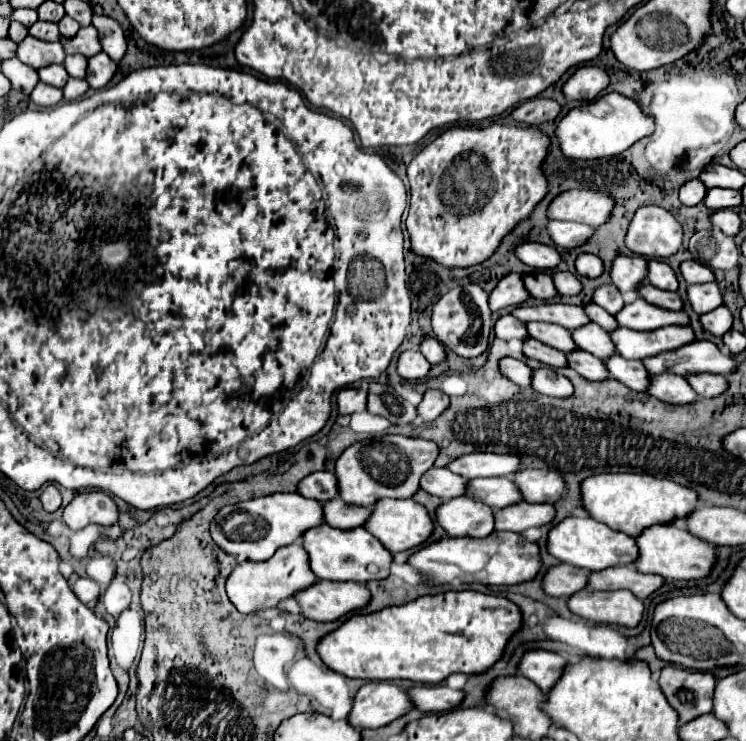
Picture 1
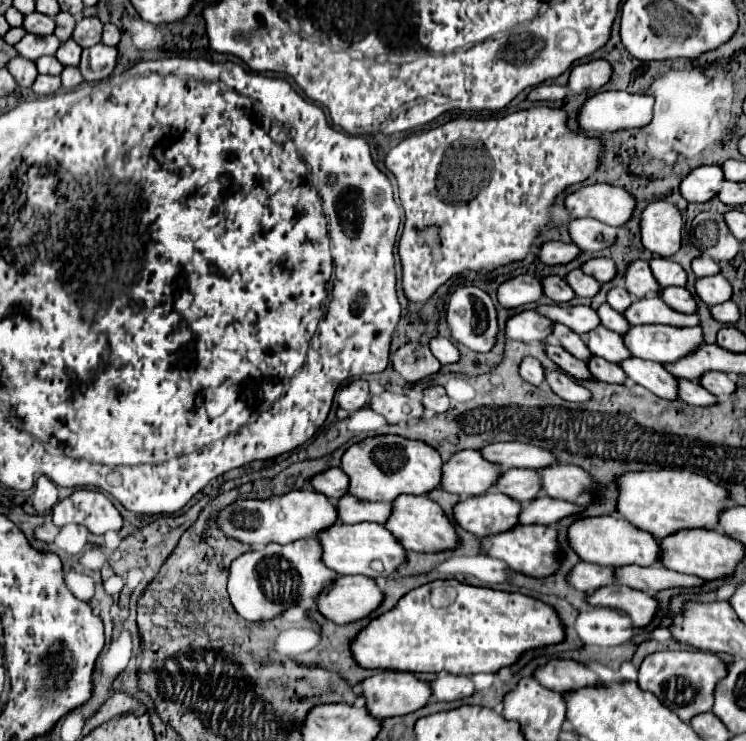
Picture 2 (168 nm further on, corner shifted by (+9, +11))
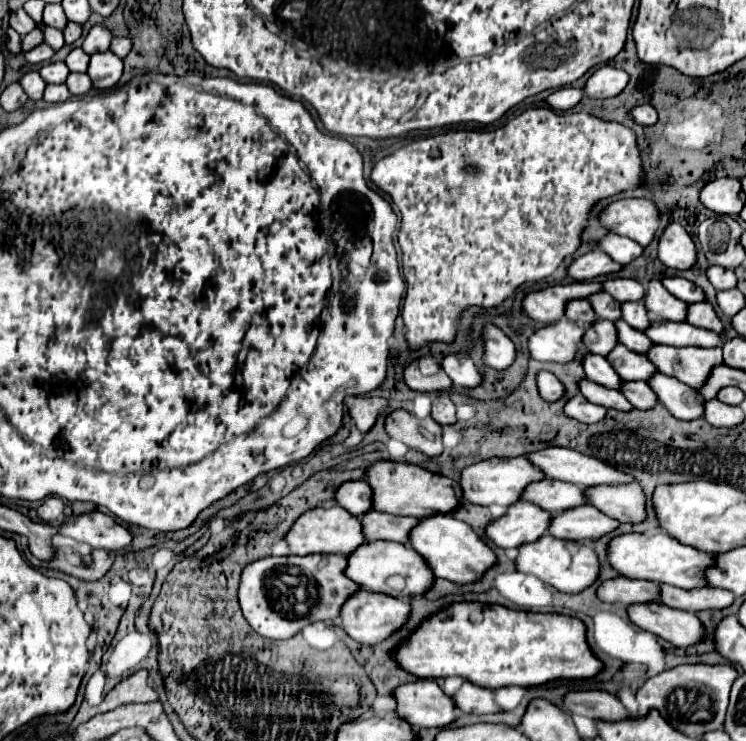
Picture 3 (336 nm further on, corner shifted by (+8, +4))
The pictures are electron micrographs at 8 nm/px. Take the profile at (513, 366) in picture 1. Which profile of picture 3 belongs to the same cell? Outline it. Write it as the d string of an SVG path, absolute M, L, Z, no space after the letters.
M540 371L538 389L540 389L542 399L546 399L546 401L558 401L558 399L562 399L566 395L564 385L558 381L556 375L552 375L548 371Z

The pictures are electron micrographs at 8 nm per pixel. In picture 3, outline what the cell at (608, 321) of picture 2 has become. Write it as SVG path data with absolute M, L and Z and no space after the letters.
M622 319L616 321L616 329L618 329L618 335L620 335L620 343L626 345L634 353L646 355L654 345L642 331L636 331L636 329L628 327L628 323L624 323Z

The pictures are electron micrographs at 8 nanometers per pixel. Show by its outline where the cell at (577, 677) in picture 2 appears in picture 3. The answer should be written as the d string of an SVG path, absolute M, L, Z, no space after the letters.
M570 691L564 697L564 709L572 715L584 715L594 721L624 721L632 715L606 691Z

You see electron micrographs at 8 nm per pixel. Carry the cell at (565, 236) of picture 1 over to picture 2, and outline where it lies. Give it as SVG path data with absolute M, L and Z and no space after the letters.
M571 218L567 222L567 232L571 236L571 242L585 252L603 250L615 240L615 228L593 218Z

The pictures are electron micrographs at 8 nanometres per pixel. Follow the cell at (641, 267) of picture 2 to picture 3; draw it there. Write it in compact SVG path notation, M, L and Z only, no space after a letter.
M650 281L648 291L644 297L644 305L654 317L660 317L664 321L686 321L688 303L676 299L668 291L664 291L664 285L660 281Z

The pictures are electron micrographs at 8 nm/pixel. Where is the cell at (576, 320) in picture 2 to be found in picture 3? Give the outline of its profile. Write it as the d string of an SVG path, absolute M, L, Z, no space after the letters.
M598 319L592 327L586 329L584 343L580 347L588 347L596 355L608 355L618 345L616 325L612 321Z

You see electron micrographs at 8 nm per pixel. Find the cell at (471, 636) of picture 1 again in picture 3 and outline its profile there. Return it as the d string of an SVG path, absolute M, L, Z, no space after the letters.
M454 603L440 613L426 619L414 633L408 637L400 651L396 651L400 667L406 667L408 673L414 673L424 679L460 675L470 683L488 689L500 687L538 687L556 679L592 679L602 671L602 661L590 651L586 641L586 625L576 617L554 615L554 613L530 613L516 611L502 605L484 605L484 603Z

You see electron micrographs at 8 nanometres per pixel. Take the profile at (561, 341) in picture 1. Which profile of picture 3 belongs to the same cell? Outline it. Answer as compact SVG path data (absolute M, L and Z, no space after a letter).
M588 355L584 359L584 371L586 371L586 377L606 389L616 389L620 391L622 387L622 379L620 375L614 371L614 367L600 355Z

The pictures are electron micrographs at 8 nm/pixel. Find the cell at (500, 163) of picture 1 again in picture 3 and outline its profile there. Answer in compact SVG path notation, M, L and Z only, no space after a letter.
M540 107L540 109L528 109L516 119L508 121L504 127L496 131L487 130L465 130L452 129L448 133L440 133L428 139L412 141L400 149L396 149L392 155L380 159L370 173L370 181L382 189L386 195L392 197L392 203L400 211L400 229L398 229L398 243L402 249L402 273L406 279L406 297L404 297L404 307L402 307L402 319L406 325L404 339L408 343L410 351L418 351L430 343L454 343L456 333L458 333L458 321L464 309L468 307L484 307L492 309L498 307L506 297L510 297L520 285L524 283L536 283L546 277L550 277L564 257L574 255L582 243L582 231L588 225L588 217L592 207L606 197L612 197L616 193L624 193L630 189L638 189L644 183L644 169L642 169L642 159L636 143L636 135L630 127L624 127L614 121L604 121L598 119L586 111L578 113L556 113L550 107Z

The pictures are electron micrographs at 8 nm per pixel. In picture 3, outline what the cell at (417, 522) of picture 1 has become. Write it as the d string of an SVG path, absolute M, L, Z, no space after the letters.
M440 515L436 519L424 519L420 527L412 529L412 547L428 559L428 565L434 569L436 577L448 579L458 585L478 583L488 569L492 569L498 559L488 543L464 521L454 519L452 515Z

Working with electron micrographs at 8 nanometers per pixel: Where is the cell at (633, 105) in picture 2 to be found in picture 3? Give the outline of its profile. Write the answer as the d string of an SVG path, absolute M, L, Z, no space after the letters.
M638 105L630 111L630 117L640 125L654 125L658 121L658 113L652 105Z

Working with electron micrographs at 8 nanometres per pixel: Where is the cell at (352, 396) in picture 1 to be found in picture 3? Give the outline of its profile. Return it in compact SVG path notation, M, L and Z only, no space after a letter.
M362 395L362 397L348 397L346 407L350 411L354 425L360 429L360 433L368 433L374 427L380 411L388 407L388 401L380 397Z

